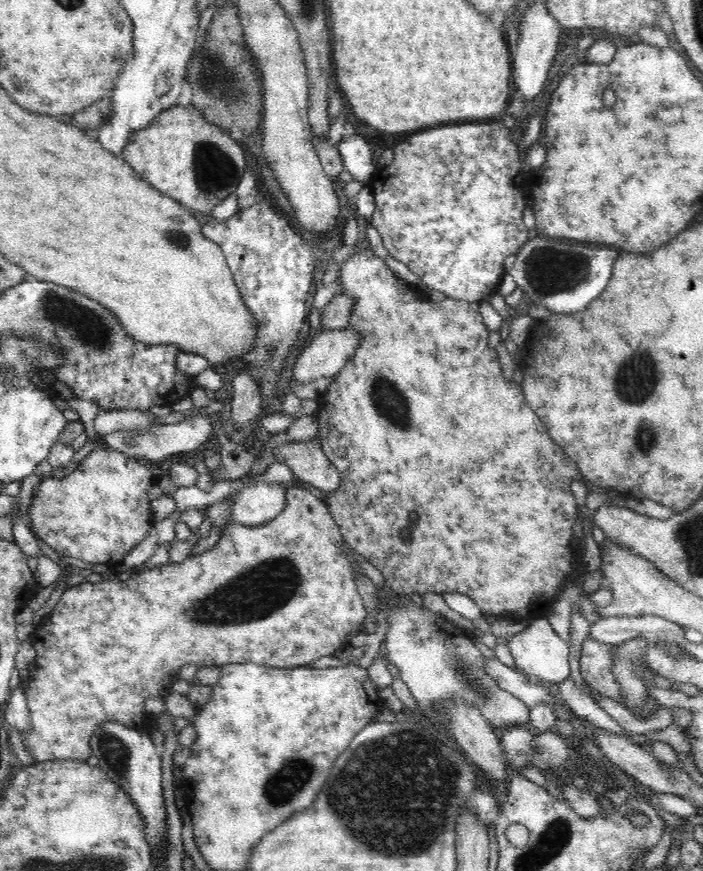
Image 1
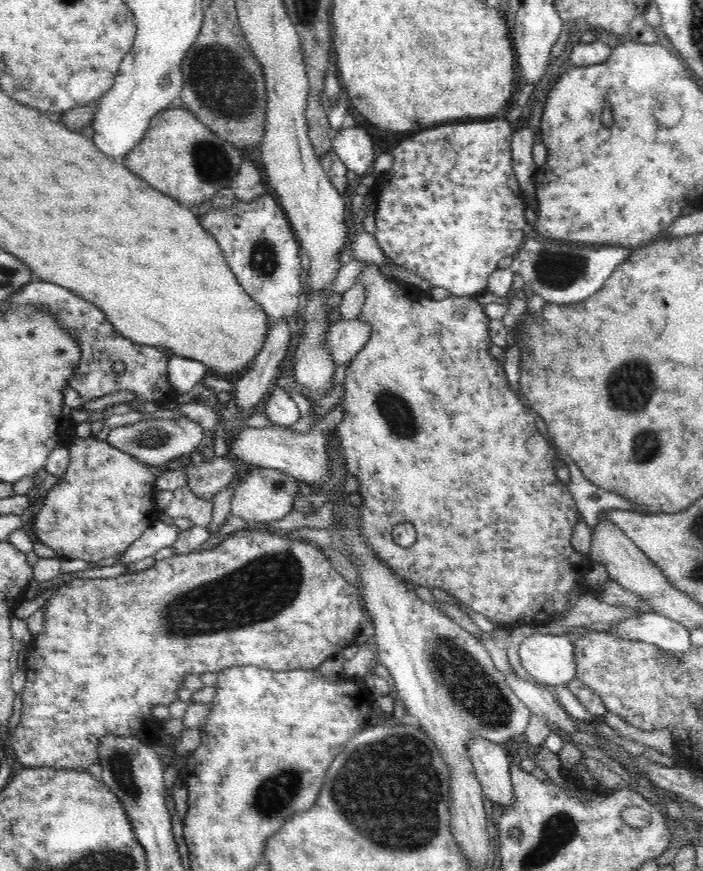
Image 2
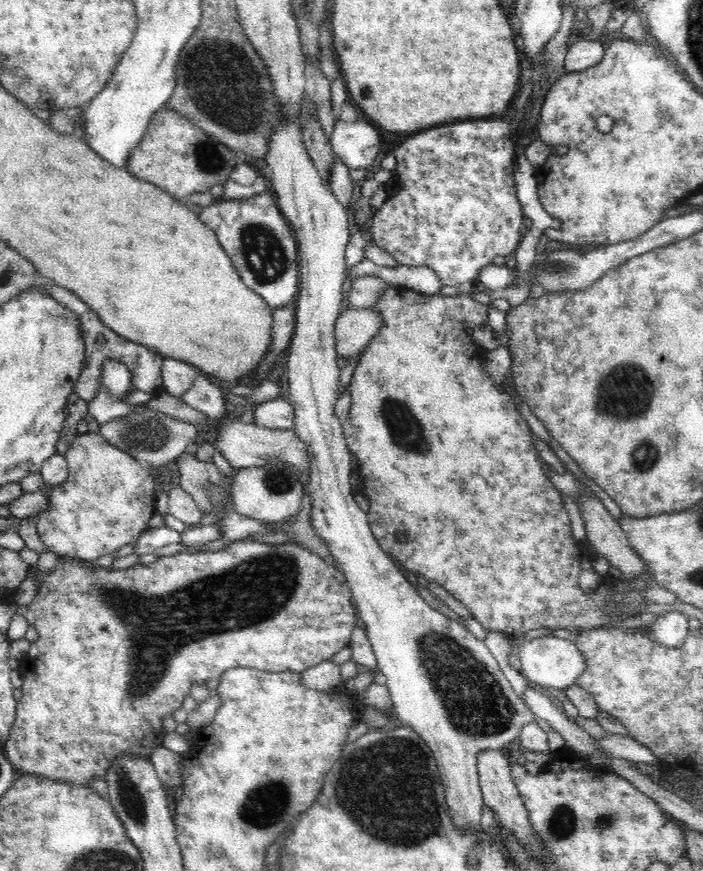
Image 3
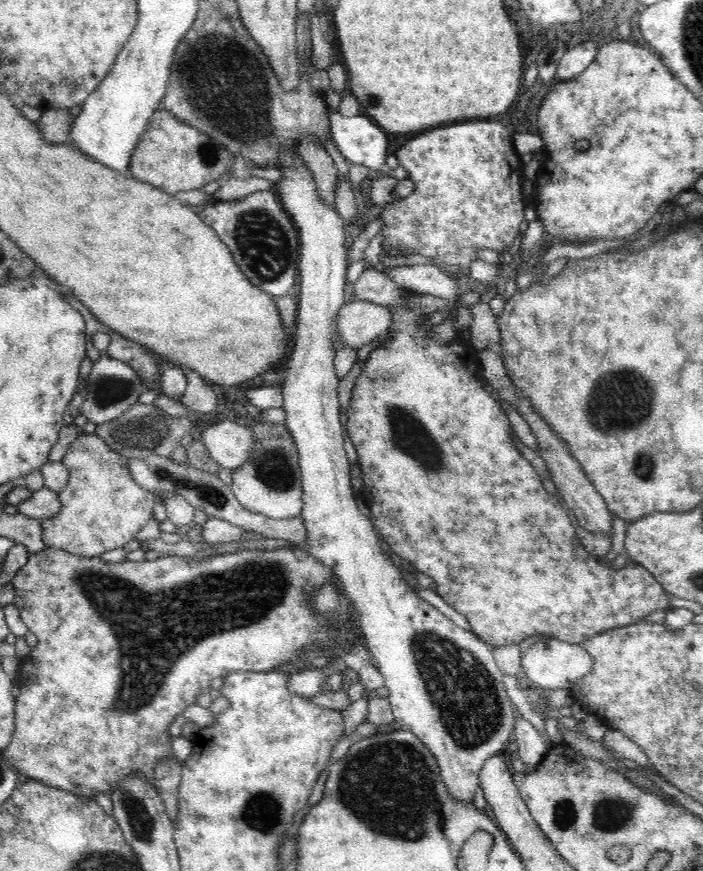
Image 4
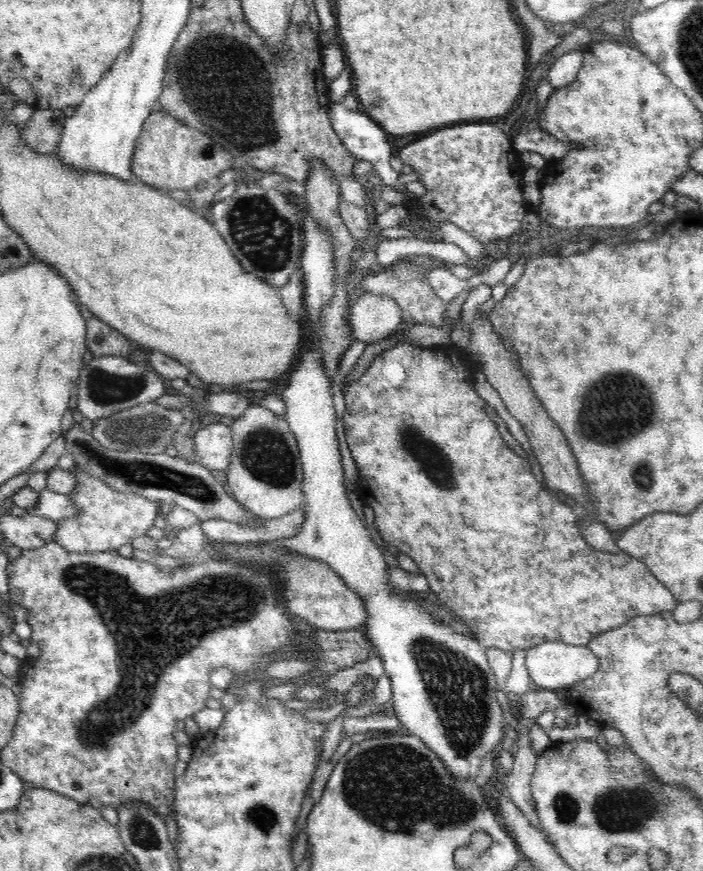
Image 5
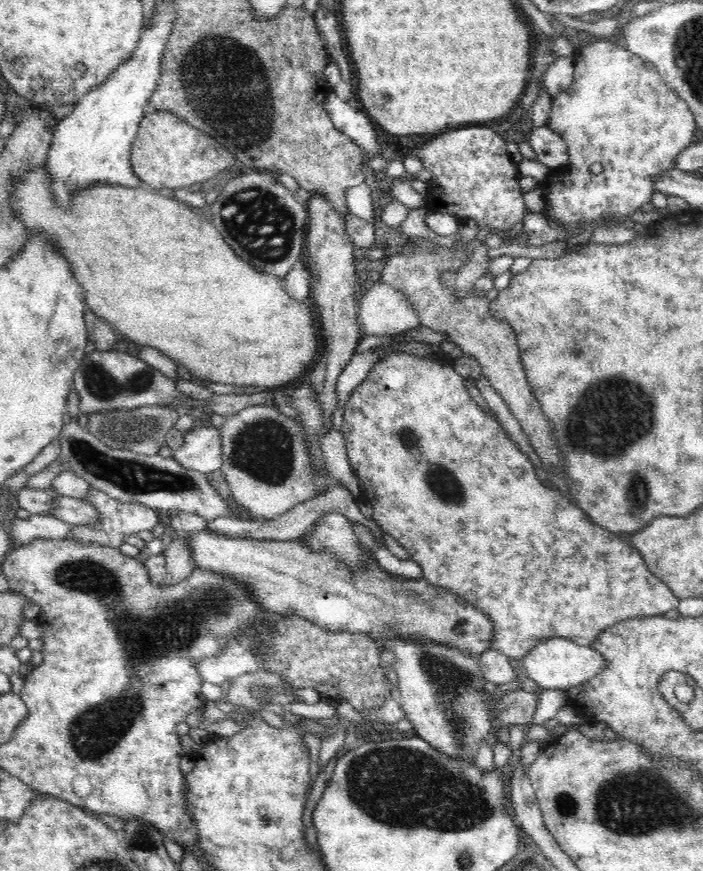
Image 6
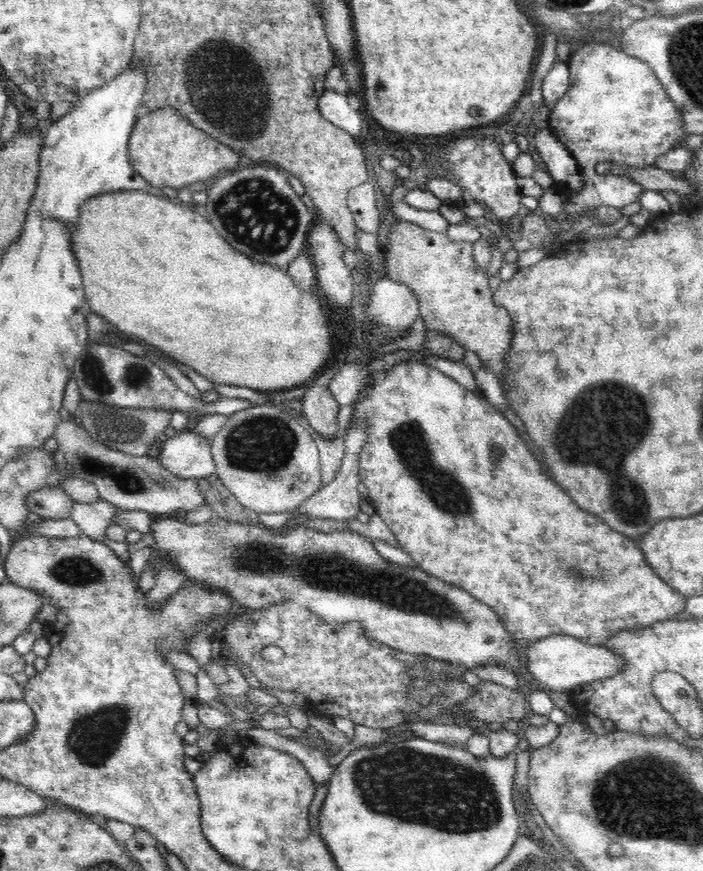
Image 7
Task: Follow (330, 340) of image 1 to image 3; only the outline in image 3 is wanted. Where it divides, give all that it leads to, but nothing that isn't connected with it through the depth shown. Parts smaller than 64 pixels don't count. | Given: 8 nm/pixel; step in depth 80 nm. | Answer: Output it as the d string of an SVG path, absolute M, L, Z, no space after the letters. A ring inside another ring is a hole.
M373 307L344 309L334 329L337 355L347 359L356 356L378 334L382 325L381 316Z

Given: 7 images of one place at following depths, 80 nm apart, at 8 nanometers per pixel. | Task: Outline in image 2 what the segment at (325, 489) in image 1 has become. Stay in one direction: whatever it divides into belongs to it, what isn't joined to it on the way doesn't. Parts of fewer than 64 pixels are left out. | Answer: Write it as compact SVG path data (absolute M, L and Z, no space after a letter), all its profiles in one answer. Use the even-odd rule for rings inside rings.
M336 405L336 408L326 414L325 419L318 421L316 428L304 433L296 433L288 428L240 428L233 432L235 437L230 443L230 454L237 460L246 462L249 467L268 468L281 470L293 476L296 480L305 482L311 488L320 489L324 482L330 478L330 465L327 460L327 450L325 450L324 436L344 420L344 411L342 406Z

